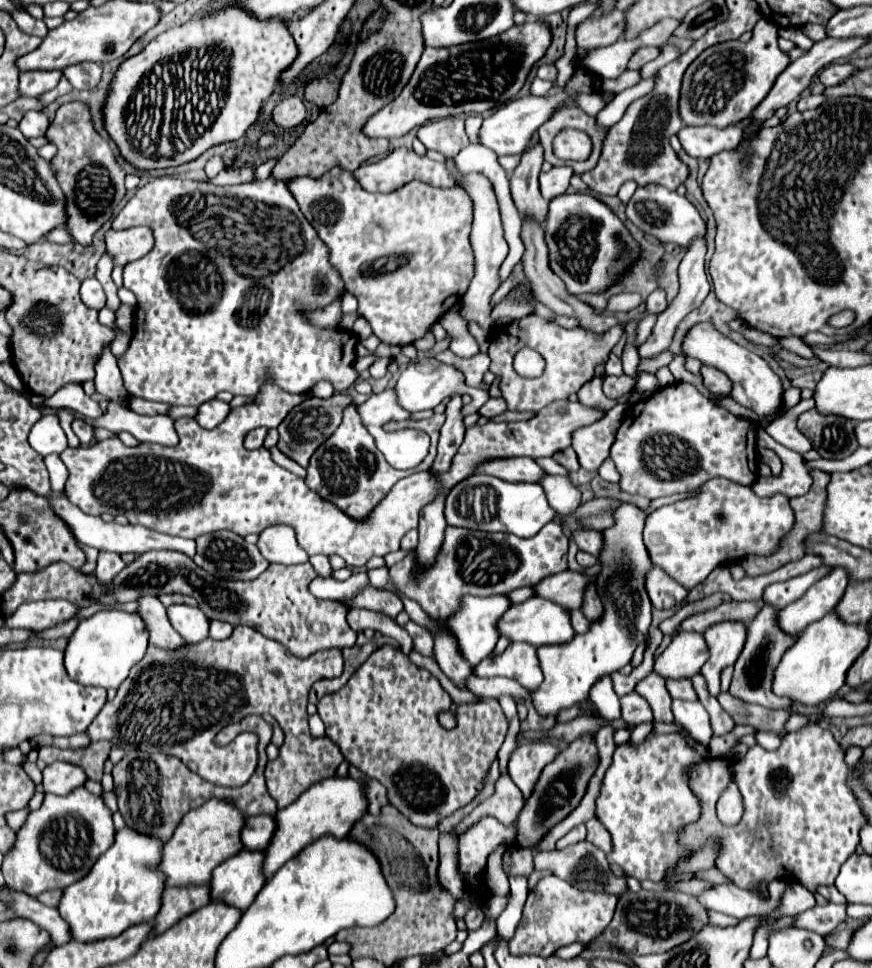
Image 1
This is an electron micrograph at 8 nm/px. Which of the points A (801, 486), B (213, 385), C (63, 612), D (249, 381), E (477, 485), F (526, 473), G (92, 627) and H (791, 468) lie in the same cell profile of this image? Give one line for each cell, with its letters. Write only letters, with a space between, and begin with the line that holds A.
A H
B D
C
E
F
G

